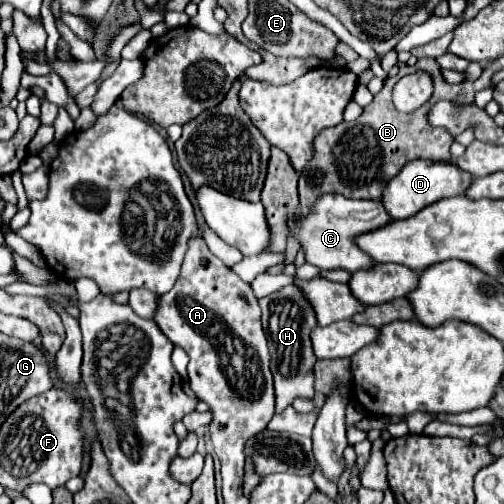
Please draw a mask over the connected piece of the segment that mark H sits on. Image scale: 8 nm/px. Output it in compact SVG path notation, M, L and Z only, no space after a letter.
M295 284L285 286L265 298L259 298L259 306L263 310L263 332L267 338L267 348L271 356L271 374L275 380L275 410L285 410L295 396L313 398L315 376L313 366L317 362L311 346L311 330L317 326L317 318L311 302L305 298L303 290Z

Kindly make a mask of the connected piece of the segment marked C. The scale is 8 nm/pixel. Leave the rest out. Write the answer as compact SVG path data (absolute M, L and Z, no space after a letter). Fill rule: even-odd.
M325 194L315 202L307 218L293 216L289 220L289 230L299 238L307 254L307 262L319 266L321 270L341 268L353 274L357 270L367 270L369 266L375 266L375 260L369 258L359 246L355 246L355 236L383 228L389 222L393 222L393 218L387 214L381 202L351 200L341 194ZM299 220L303 220L303 224L299 224Z

